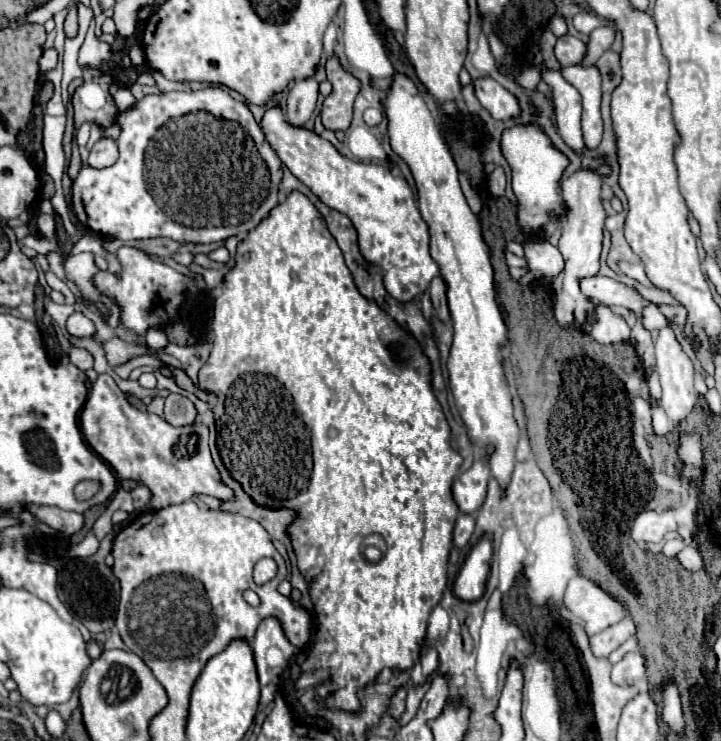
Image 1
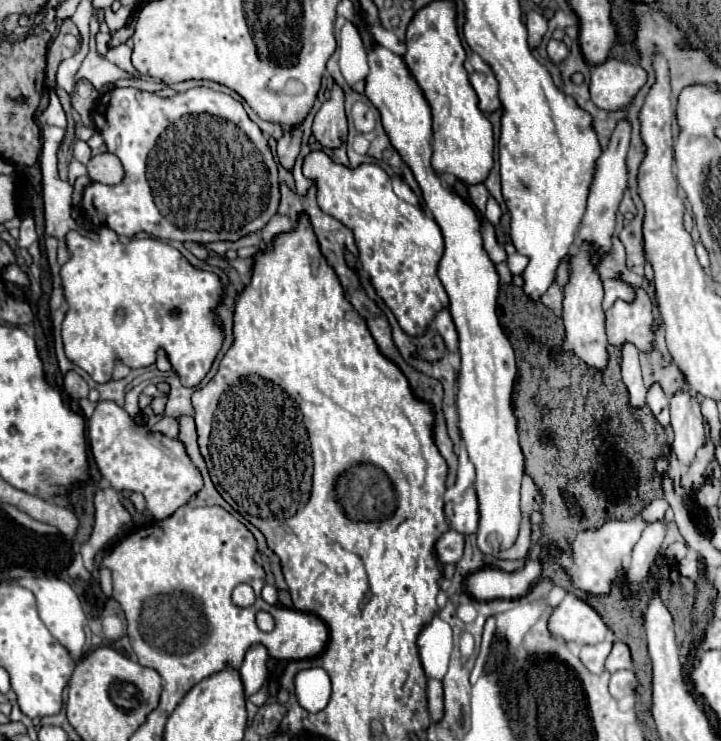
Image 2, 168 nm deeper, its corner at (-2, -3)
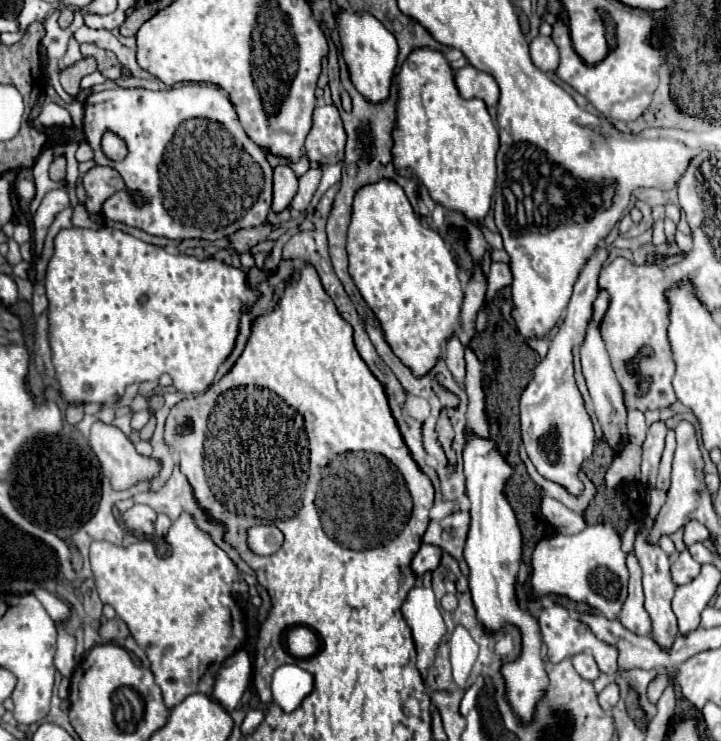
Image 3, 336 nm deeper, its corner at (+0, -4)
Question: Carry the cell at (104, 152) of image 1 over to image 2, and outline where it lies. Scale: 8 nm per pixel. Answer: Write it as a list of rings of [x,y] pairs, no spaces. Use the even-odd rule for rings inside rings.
[[[108,152],[94,156],[88,162],[86,170],[88,170],[88,176],[92,182],[114,186],[114,184],[120,184],[124,180],[122,164],[118,162],[118,158],[114,158],[114,154],[108,154]]]

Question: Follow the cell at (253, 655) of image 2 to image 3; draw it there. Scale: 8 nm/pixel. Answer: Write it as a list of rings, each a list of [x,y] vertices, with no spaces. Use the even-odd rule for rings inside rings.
[[[244,649],[230,655],[218,669],[218,679],[212,689],[212,697],[220,701],[228,711],[234,711],[244,691],[252,681],[252,661]]]

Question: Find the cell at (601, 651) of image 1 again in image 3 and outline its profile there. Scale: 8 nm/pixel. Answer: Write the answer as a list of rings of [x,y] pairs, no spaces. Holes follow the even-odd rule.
[[[578,653],[572,657],[572,665],[574,669],[588,681],[594,681],[598,675],[600,675],[600,669],[594,661],[594,657],[590,653]]]

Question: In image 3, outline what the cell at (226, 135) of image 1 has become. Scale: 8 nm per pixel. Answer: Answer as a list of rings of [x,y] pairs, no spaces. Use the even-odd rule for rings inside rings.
[[[194,83],[168,91],[106,89],[102,93],[92,93],[84,103],[84,133],[86,141],[94,149],[94,161],[100,161],[100,139],[104,131],[116,133],[120,139],[126,141],[128,147],[126,159],[114,165],[114,169],[124,177],[126,191],[118,191],[104,201],[102,213],[106,215],[106,219],[126,223],[130,227],[138,227],[150,235],[166,239],[208,239],[208,241],[230,237],[238,229],[252,229],[266,221],[272,205],[272,167],[262,147],[252,143],[252,139],[248,139],[244,127],[238,121],[234,105],[216,85]],[[130,193],[140,193],[144,199],[142,205],[134,205]]]

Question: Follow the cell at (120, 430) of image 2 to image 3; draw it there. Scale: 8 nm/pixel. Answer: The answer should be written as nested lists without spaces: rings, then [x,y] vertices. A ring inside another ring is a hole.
[[[96,421],[92,425],[90,431],[90,449],[94,451],[96,459],[100,461],[100,469],[110,477],[110,485],[114,491],[126,491],[130,487],[134,487],[136,483],[146,483],[150,479],[154,479],[160,473],[160,459],[154,457],[146,457],[140,455],[134,447],[134,443],[128,439],[128,435],[124,435],[116,425],[104,423],[104,421]]]

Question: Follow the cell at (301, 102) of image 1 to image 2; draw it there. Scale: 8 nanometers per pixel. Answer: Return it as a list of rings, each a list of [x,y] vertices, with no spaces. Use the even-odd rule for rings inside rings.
[[[298,128],[284,130],[284,136],[278,140],[278,146],[276,146],[276,156],[278,156],[278,162],[286,170],[294,168],[294,162],[296,162],[298,154],[300,154],[300,146],[302,146],[300,130]]]

